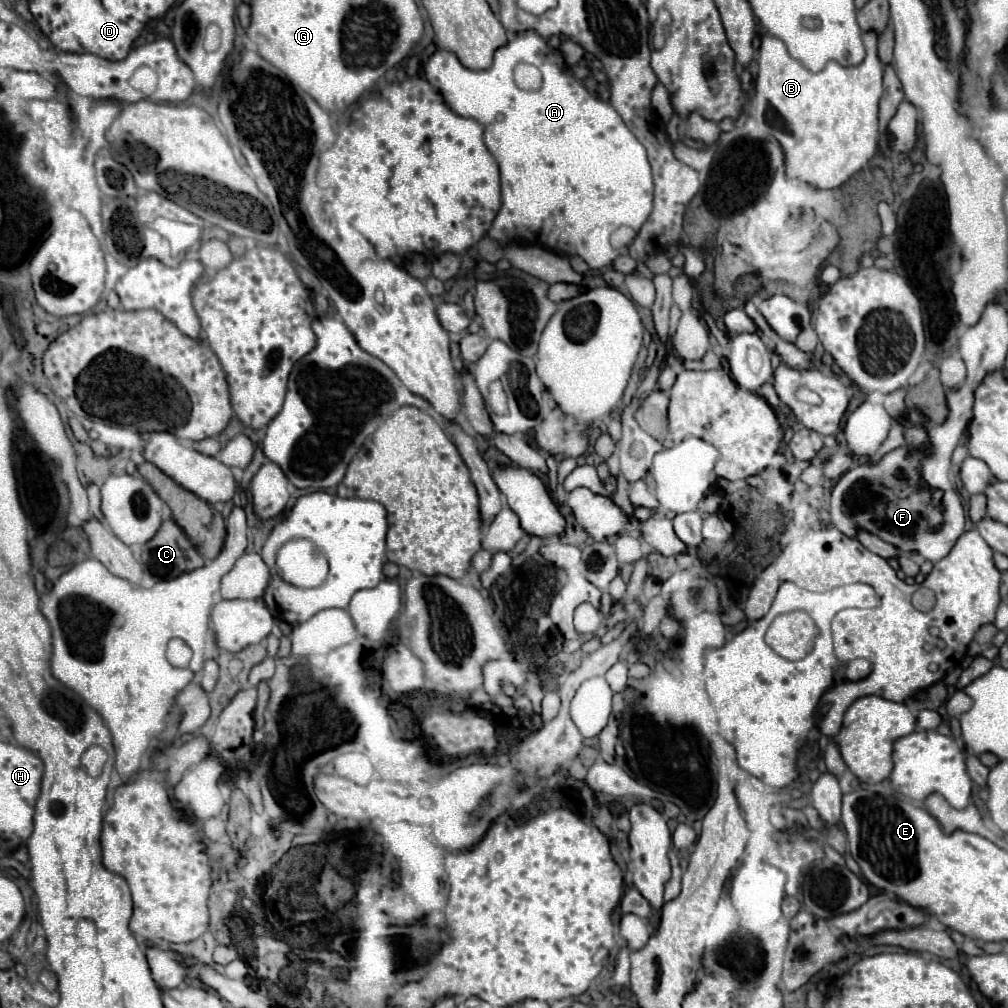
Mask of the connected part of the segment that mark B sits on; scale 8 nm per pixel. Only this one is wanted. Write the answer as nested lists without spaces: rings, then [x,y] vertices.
[[[865,32],[863,42],[867,48],[867,56],[859,66],[841,66],[837,62],[829,62],[821,72],[811,72],[789,56],[785,44],[779,38],[769,34],[761,38],[757,60],[759,74],[755,80],[755,104],[757,98],[763,98],[765,104],[783,118],[783,130],[773,130],[773,138],[783,148],[787,178],[805,182],[819,190],[833,190],[845,184],[853,174],[863,170],[875,156],[879,136],[877,112],[883,94],[883,64],[877,56],[877,34]]]

